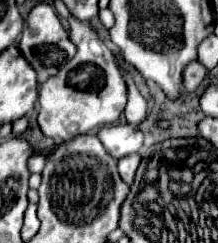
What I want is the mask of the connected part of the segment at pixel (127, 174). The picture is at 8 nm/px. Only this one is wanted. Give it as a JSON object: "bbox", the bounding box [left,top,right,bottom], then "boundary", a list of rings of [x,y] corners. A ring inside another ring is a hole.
{"bbox":[119,154,141,184],"boundary":[[[135,154],[135,156],[125,156],[123,160],[119,160],[119,174],[123,178],[125,184],[133,184],[133,178],[135,178],[135,172],[137,172],[137,166],[141,162],[141,156]]]}

